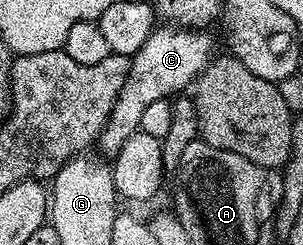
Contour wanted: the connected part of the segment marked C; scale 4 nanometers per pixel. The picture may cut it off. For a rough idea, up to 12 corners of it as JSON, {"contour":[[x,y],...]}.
{"contour":[[160,24],[131,55],[98,146],[115,156],[154,100],[214,57],[200,28]]}

